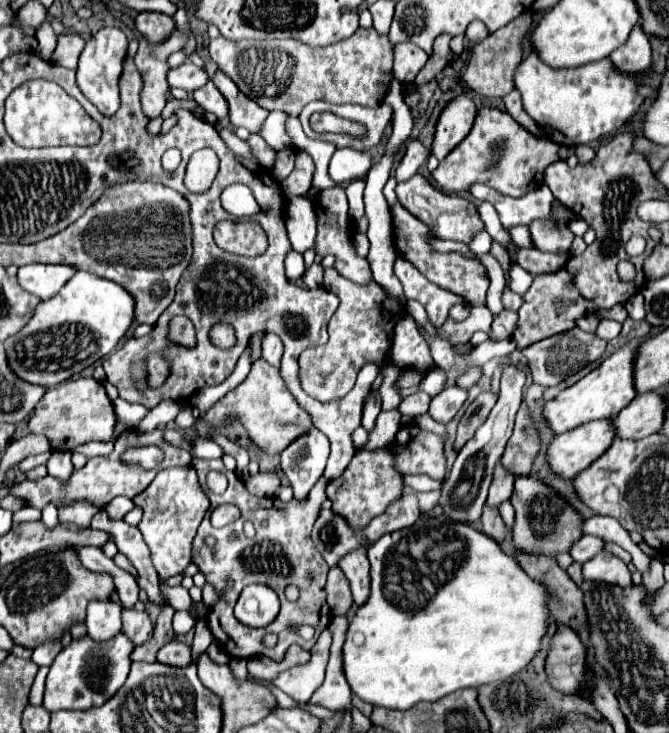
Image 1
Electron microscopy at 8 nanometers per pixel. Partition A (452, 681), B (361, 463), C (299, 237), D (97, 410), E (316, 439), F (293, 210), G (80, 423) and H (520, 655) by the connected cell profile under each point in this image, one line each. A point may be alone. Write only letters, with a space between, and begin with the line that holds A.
A H
B
C F
D G
E

